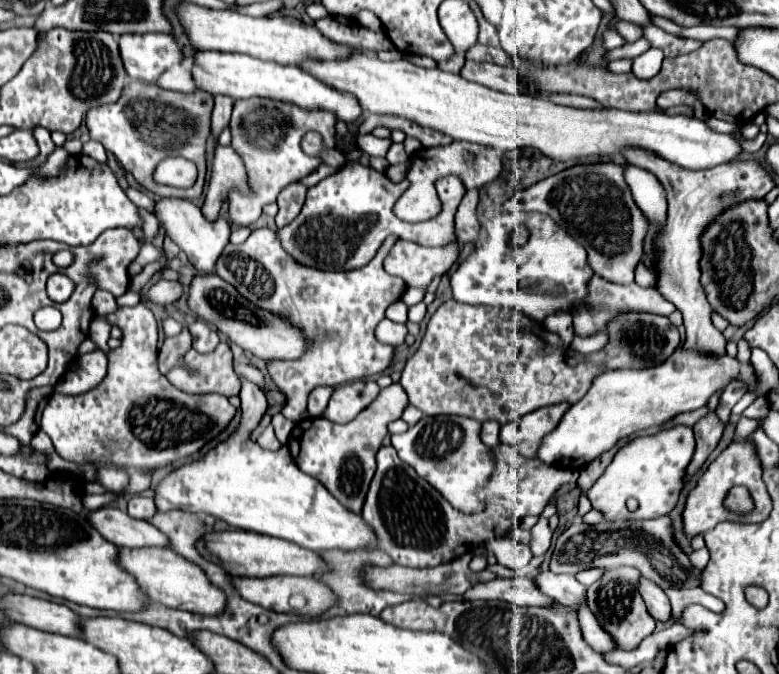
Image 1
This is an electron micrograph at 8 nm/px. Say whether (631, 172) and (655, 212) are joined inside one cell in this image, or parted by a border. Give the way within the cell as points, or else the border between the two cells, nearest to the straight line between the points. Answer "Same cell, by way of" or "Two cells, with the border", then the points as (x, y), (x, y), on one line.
Same cell, by way of (647, 192)

